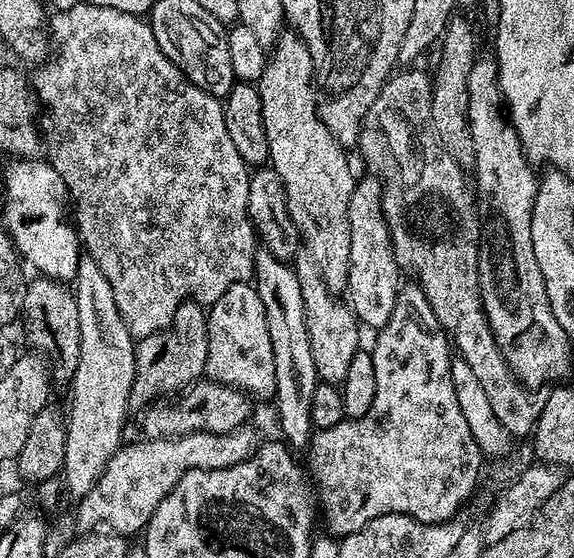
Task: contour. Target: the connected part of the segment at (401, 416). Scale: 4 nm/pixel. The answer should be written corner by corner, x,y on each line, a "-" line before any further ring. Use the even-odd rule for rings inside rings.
409,282
402,287
397,295
395,310
391,310
391,322
387,326
376,329
377,341
371,345
373,361
375,362
375,402
371,402
371,410
363,414
358,420
345,419
339,426
322,428
314,435
308,445
309,464
313,467
313,476
317,479
317,492
321,495
321,508
325,511
325,524
334,537
344,538
353,532
358,532
367,522
387,514
403,514
415,518
424,524
443,524
454,519
453,516
465,504
465,499
473,492
477,479
481,476
481,463
483,457
475,438
471,435
471,426
467,426
467,418
463,418
463,410
459,410
459,398
455,398
455,382
451,382
451,366
454,357
451,355
451,341
444,328
441,327
439,318
435,318
435,310
431,310
431,302
427,302
427,294
416,282

